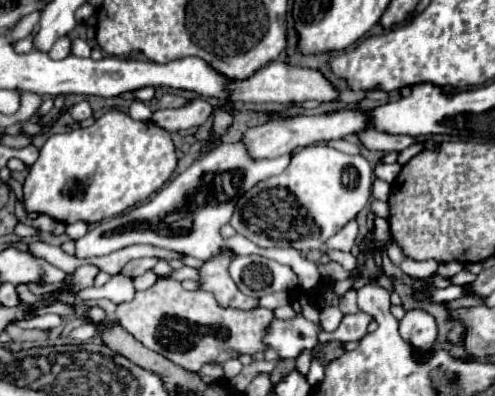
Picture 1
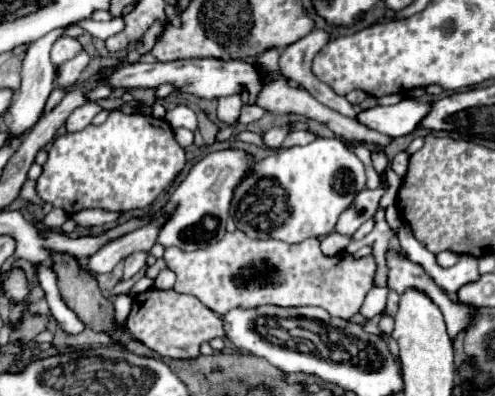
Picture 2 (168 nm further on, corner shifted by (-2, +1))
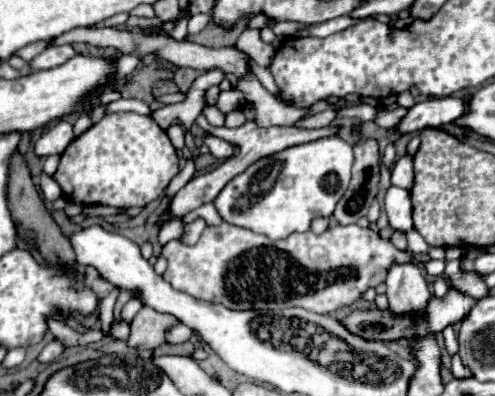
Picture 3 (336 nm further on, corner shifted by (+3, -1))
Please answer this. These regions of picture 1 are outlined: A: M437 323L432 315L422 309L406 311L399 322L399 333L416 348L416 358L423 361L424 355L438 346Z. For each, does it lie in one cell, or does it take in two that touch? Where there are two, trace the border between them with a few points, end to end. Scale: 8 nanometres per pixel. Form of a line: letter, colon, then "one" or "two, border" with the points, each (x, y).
A: one

